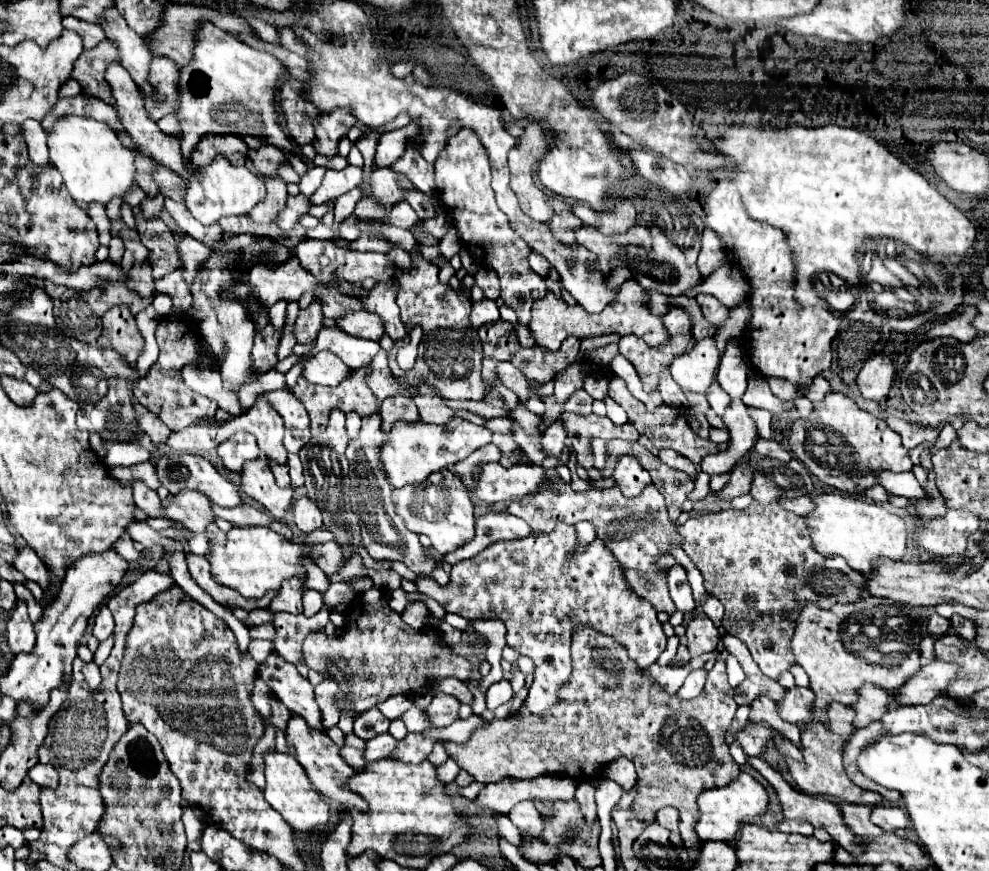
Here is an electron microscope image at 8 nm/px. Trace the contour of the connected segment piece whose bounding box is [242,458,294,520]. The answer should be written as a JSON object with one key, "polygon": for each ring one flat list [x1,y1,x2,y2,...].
{"polygon":[[264,458,246,462,246,468,242,472,242,488,248,496,266,506,276,520,282,520,294,504,294,488,280,488]]}

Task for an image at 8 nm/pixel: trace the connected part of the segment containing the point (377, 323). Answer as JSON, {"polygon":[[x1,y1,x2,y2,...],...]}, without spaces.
{"polygon":[[366,310,336,318,336,324,350,336,358,336,358,338,366,338,366,340,380,340,386,334,382,318,378,314,366,312]]}

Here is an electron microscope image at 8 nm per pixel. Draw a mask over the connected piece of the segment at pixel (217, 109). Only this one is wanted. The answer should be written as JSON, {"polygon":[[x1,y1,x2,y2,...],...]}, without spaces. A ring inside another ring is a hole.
{"polygon":[[210,22,202,24,196,40,192,64,180,68,180,140,182,152,192,154,194,146,204,134,234,134,250,148,272,144,294,154,294,142,286,136,278,122,278,86,280,76,286,76,286,66,272,54,260,52,236,36,222,32],[204,120,204,122,194,122]]}

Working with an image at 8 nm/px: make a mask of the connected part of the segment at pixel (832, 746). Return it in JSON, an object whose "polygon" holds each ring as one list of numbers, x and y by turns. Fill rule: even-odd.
{"polygon":[[814,722,810,728,804,728,802,744,804,744,804,750,802,750,804,762,794,762,794,760,786,758,790,774,796,782,796,786,800,788,800,792,810,794,810,796,826,794,826,796,832,796,838,802,866,804,866,806,878,806,878,804,884,802,884,798,878,792,862,790,854,782,850,782,850,778,846,774,846,768,842,764,842,748,846,746,846,738,836,736,832,730,824,728,820,722]]}

